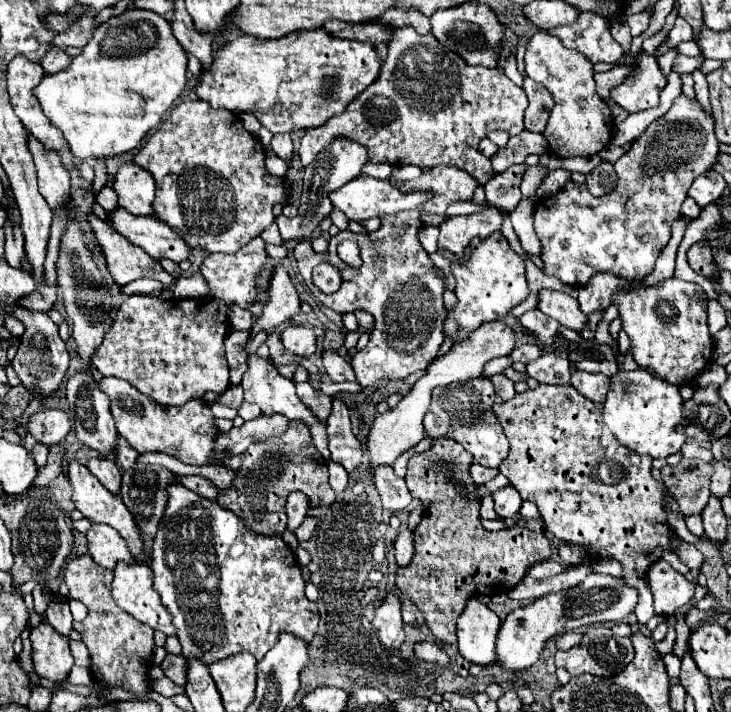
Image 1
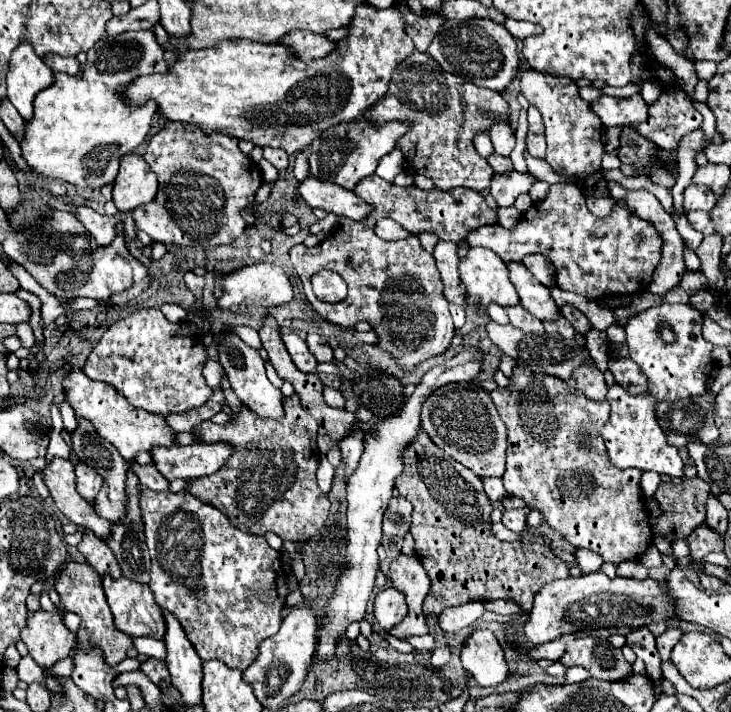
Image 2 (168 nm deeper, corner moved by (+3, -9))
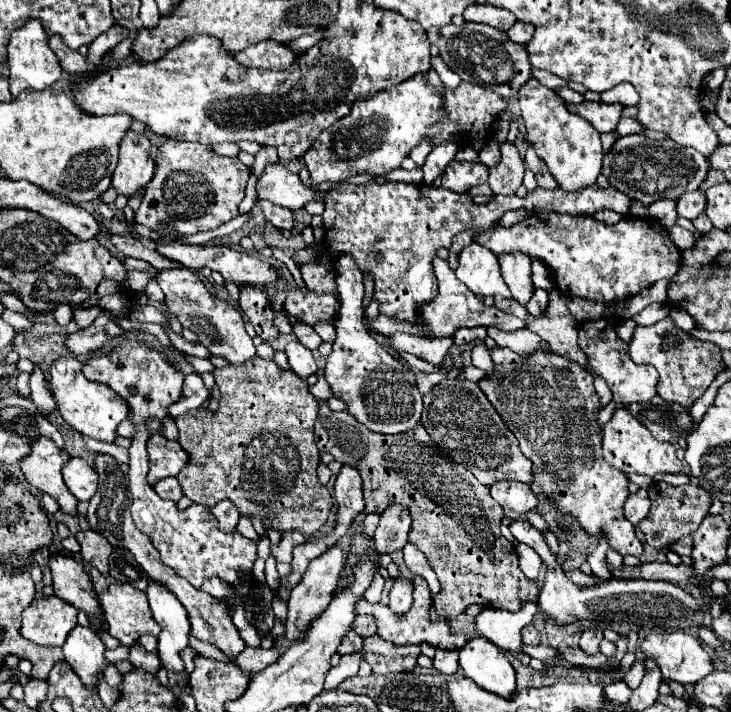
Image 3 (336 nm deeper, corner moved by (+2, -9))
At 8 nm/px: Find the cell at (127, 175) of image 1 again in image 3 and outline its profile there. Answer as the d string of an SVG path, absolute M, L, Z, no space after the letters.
M128 130L124 142L120 142L118 166L112 174L112 186L118 196L136 196L152 180L154 160L150 156L150 142L144 134Z

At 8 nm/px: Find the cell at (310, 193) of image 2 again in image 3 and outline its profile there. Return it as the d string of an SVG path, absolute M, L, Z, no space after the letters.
M282 164L266 166L262 178L256 182L258 190L258 200L266 198L278 206L290 208L290 210L300 210L304 208L310 200L326 200L328 192L320 192L314 186L302 184L298 174L292 174L286 170Z

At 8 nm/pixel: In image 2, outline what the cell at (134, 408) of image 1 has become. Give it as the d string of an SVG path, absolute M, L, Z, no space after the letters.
M73 368L67 372L63 388L65 388L65 400L75 410L75 416L87 418L95 426L97 434L107 442L111 442L127 462L131 462L141 450L149 452L153 446L175 444L173 440L175 432L165 424L163 416L131 406L113 386L87 378L81 368Z

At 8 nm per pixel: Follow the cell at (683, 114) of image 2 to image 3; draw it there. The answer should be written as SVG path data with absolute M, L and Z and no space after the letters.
M622 118L620 120L620 126L616 128L616 132L620 136L626 136L626 134L636 134L636 132L644 132L646 128L636 120L636 118Z

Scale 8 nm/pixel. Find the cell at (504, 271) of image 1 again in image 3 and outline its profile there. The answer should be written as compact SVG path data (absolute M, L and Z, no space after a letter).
M470 244L460 252L460 264L456 268L456 276L474 294L482 296L502 294L506 298L512 298L506 282L502 280L498 258L480 244Z

